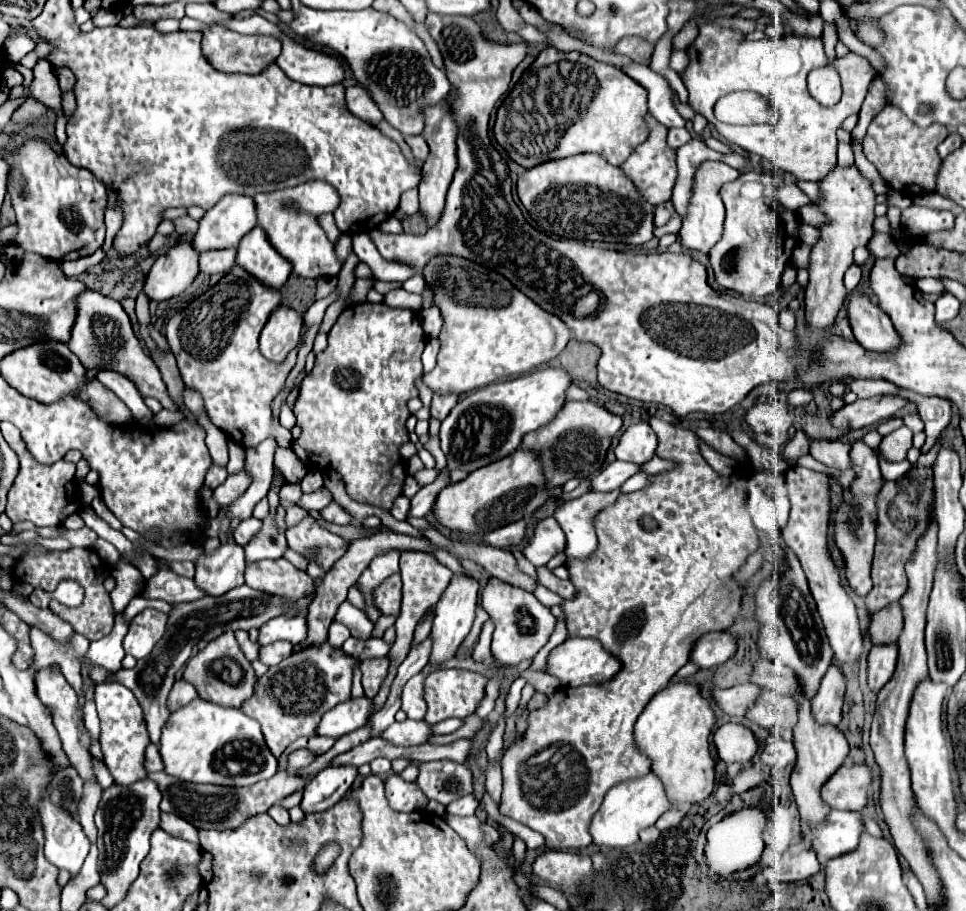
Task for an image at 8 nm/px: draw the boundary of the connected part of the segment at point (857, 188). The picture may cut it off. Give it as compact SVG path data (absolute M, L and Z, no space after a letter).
M836 165L834 171L826 175L826 179L818 181L818 187L820 187L820 199L814 205L826 215L826 225L818 229L820 239L812 245L810 251L810 265L808 265L810 279L804 289L804 305L810 327L828 329L834 323L846 299L842 277L844 271L854 263L852 251L858 245L866 245L874 235L872 221L874 221L876 193L872 191L872 183L856 169L856 165L848 165L848 167Z

